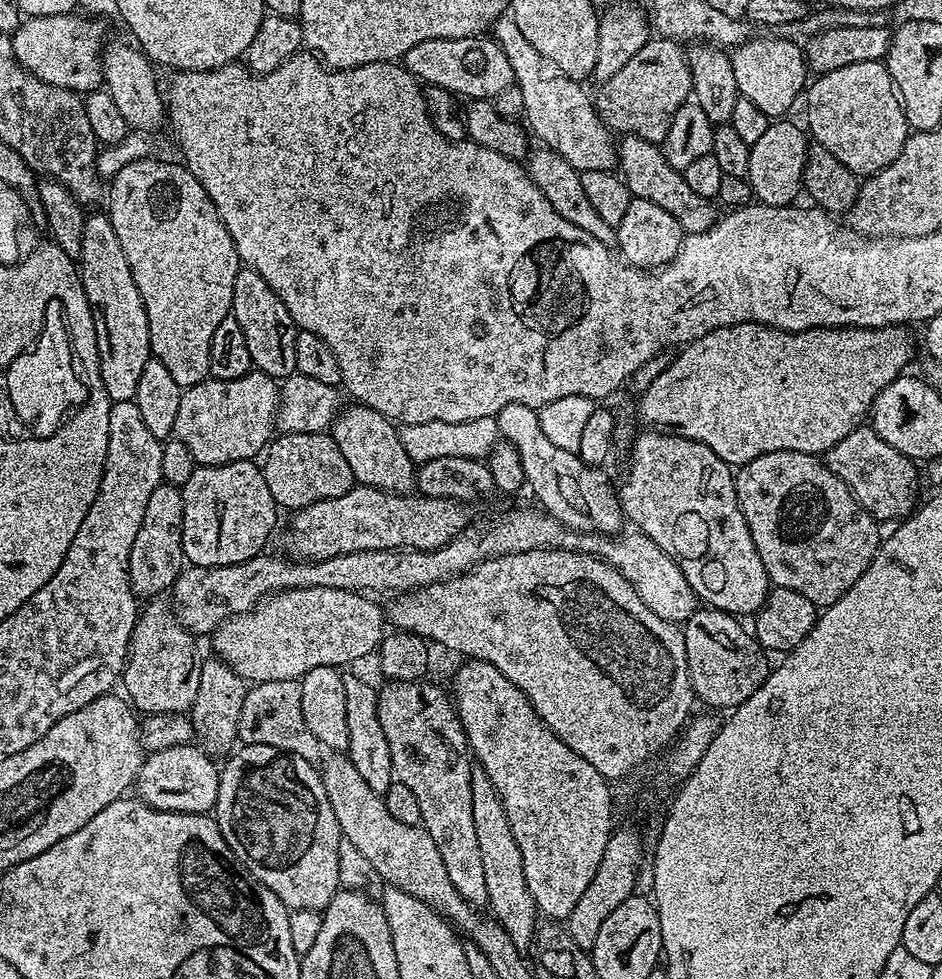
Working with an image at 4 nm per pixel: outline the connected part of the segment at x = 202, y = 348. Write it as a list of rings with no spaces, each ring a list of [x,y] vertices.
[[[139,160],[130,166],[123,168],[117,176],[111,177],[112,189],[107,189],[108,208],[106,214],[112,219],[114,231],[118,234],[118,242],[122,242],[122,251],[126,254],[126,262],[130,262],[130,270],[134,274],[134,286],[138,286],[138,294],[142,294],[142,302],[146,306],[146,322],[150,326],[150,346],[155,360],[162,362],[166,370],[173,376],[174,382],[178,382],[181,390],[194,386],[198,382],[209,379],[210,376],[210,341],[214,339],[214,330],[218,330],[218,322],[229,316],[232,310],[234,298],[234,278],[238,278],[240,269],[240,255],[230,238],[230,230],[222,222],[214,202],[210,202],[210,194],[202,190],[202,182],[194,178],[194,174],[183,163],[171,164],[168,160]]]

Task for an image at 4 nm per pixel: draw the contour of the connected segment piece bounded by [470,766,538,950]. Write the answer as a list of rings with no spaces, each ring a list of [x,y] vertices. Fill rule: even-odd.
[[[479,766],[473,767],[470,778],[470,803],[474,810],[474,831],[478,834],[478,846],[482,853],[482,871],[486,877],[487,907],[492,908],[491,915],[506,930],[506,934],[510,934],[510,942],[514,942],[516,948],[531,949],[538,923],[538,909],[530,894],[530,886],[526,886],[522,850],[518,850],[518,842],[514,842],[510,818],[506,818],[502,798],[498,790],[494,790],[494,782],[490,782]]]

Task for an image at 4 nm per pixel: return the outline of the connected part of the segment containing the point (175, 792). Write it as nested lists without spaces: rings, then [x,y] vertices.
[[[195,743],[179,744],[170,746],[170,750],[158,750],[145,755],[144,765],[140,773],[136,776],[134,783],[135,791],[139,799],[152,808],[157,808],[163,812],[198,812],[208,814],[215,809],[216,799],[218,798],[218,782],[220,781],[220,768],[217,761],[209,756],[203,748]]]

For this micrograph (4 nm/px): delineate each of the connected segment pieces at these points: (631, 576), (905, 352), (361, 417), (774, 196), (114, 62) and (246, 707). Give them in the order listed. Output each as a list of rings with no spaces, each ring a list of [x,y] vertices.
[[[516,508],[513,512],[504,512],[501,516],[494,517],[489,524],[469,523],[464,531],[456,535],[450,542],[446,542],[446,546],[435,548],[429,552],[417,548],[366,550],[354,554],[338,554],[334,558],[326,558],[325,560],[301,560],[299,558],[283,560],[280,556],[261,554],[246,562],[238,562],[234,566],[214,566],[213,568],[188,566],[171,586],[172,611],[176,613],[178,622],[186,631],[193,634],[201,634],[200,632],[211,634],[220,625],[225,624],[231,616],[249,612],[265,596],[271,596],[273,592],[285,592],[291,588],[333,588],[334,590],[350,590],[361,594],[376,594],[372,592],[399,594],[412,592],[415,588],[422,586],[430,586],[434,582],[448,580],[451,576],[457,576],[459,572],[466,572],[492,556],[518,554],[526,550],[542,550],[543,548],[561,548],[571,552],[585,552],[604,560],[611,568],[617,568],[622,574],[622,578],[626,578],[626,582],[630,582],[630,586],[634,586],[638,598],[642,598],[642,602],[646,602],[647,608],[654,610],[654,614],[658,614],[658,618],[666,618],[666,622],[680,626],[690,618],[690,614],[696,612],[698,601],[690,582],[686,582],[686,574],[677,566],[672,556],[666,554],[666,550],[662,550],[662,546],[658,546],[658,542],[651,540],[646,533],[639,530],[631,530],[632,532],[621,530],[615,535],[604,535],[594,531],[576,532],[574,529],[567,528],[562,522],[556,521],[547,512],[536,508],[535,510]]]
[[[735,324],[729,328],[715,328],[710,334],[702,334],[702,338],[692,340],[683,345],[675,353],[676,361],[668,364],[648,384],[648,389],[640,396],[640,416],[649,429],[658,432],[671,432],[682,438],[690,438],[694,442],[702,442],[722,458],[729,466],[739,466],[758,458],[762,454],[770,454],[778,450],[801,452],[811,456],[820,456],[829,452],[850,430],[861,427],[869,419],[874,398],[890,382],[894,382],[905,371],[904,368],[912,360],[912,336],[907,327],[895,324],[885,328],[811,328],[805,332],[783,332],[777,328],[767,328],[764,324]]]
[[[353,403],[351,407],[345,407],[336,415],[332,422],[330,435],[332,441],[338,446],[338,450],[342,450],[342,454],[346,457],[346,462],[352,471],[353,481],[357,485],[377,488],[383,492],[407,493],[416,483],[416,468],[410,454],[406,454],[406,449],[402,446],[399,427],[382,414],[378,414],[378,410],[370,410],[364,404]]]
[[[776,118],[766,126],[762,133],[762,138],[758,142],[750,145],[750,170],[748,171],[747,180],[752,187],[753,197],[759,203],[769,204],[770,206],[792,206],[797,203],[796,195],[801,195],[804,187],[804,171],[806,170],[806,158],[810,147],[810,136],[803,127],[800,128],[792,118]]]
[[[135,43],[112,44],[104,49],[104,79],[106,91],[114,103],[122,118],[126,118],[129,129],[133,133],[140,134],[144,128],[156,128],[166,120],[166,96],[162,91],[162,84],[156,81],[157,69],[151,60],[140,51]]]
[[[278,679],[277,682],[249,687],[246,699],[242,702],[236,737],[241,745],[274,746],[312,763],[321,759],[322,746],[307,729],[306,718],[303,717],[301,688],[297,680]]]

